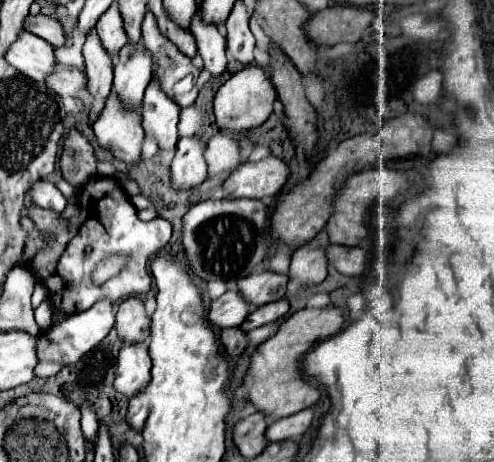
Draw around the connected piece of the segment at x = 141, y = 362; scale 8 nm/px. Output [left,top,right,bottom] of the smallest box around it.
[115,343,151,397]

